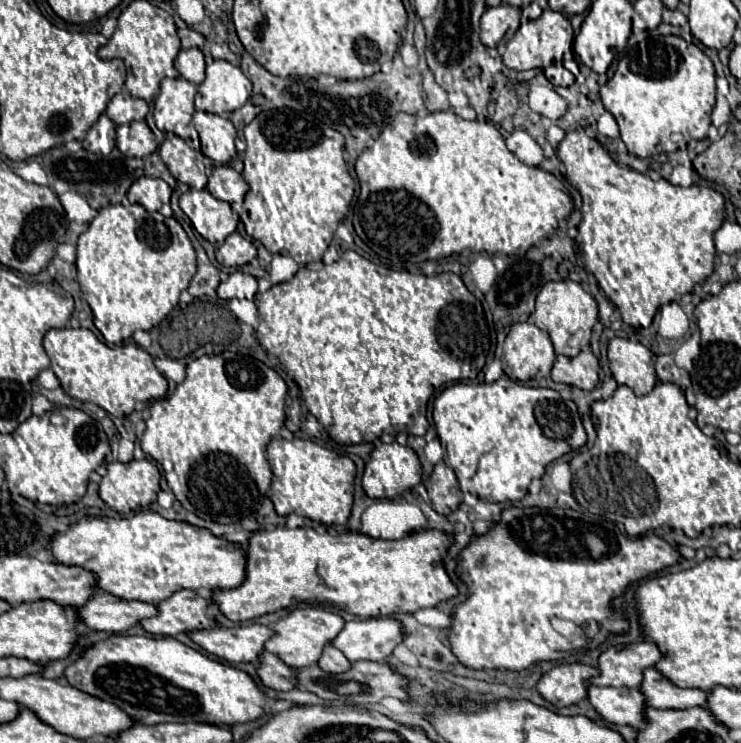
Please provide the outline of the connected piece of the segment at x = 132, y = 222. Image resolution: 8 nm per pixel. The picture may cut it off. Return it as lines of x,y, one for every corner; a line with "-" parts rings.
111,204
99,210
89,228
79,236
75,266
77,282
93,312
93,322
109,346
121,344
139,328
151,330
166,319
197,270
193,244
175,218
165,218
159,212
153,212
147,214
147,218
137,220
123,204

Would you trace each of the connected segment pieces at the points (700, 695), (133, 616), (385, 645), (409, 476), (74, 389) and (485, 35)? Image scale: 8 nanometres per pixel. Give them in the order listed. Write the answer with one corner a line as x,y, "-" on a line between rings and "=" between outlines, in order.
647,668
643,674
641,692
647,696
647,706
685,710
691,706
707,706
707,692
697,688
679,688
667,676
655,668
=
101,590
87,602
87,606
77,608
77,614
81,622
93,630
119,634
131,630
145,618
157,616
159,610
155,604
129,602
=
369,618
347,622
339,638
331,642
351,662
387,660
397,644
403,644
403,624
395,618
=
397,442
371,452
363,472
363,490
375,500
395,500
421,482
421,462
413,448
=
61,328
49,330
43,346
51,358
51,370
59,378
61,388
77,400
105,408
111,416
125,418
135,410
137,402
163,398
167,392
167,380
155,368
153,358
133,342
109,348
91,330
=
501,4
497,8
487,8
485,14
481,16
481,42
489,48
497,48
501,42
507,42
519,28
519,16
521,16
521,10
515,6

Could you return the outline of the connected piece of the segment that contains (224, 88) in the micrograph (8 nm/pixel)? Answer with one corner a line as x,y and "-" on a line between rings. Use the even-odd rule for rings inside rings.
227,60
207,64
207,76
199,84
195,108
211,114
229,114
241,108
251,96
251,82
241,68

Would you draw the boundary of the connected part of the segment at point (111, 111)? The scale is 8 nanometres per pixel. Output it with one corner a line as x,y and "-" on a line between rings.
129,92
115,94
107,104
107,116
117,124
129,124
135,120
145,120
149,112
149,104
145,100
133,98

